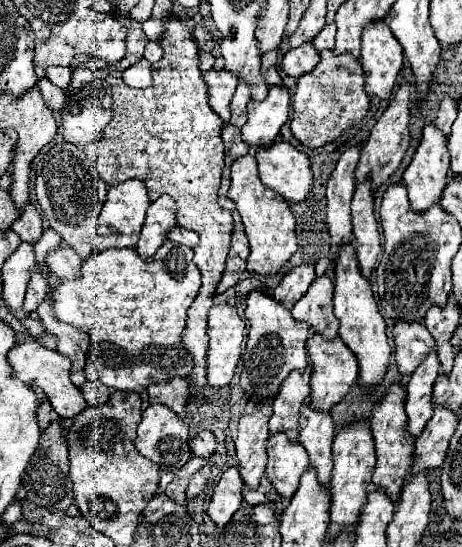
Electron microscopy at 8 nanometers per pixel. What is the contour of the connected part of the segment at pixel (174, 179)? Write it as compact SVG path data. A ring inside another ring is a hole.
M177 17L165 21L161 47L165 55L151 65L151 87L131 89L121 77L113 73L107 75L107 83L113 91L113 119L105 127L105 137L85 147L85 155L97 165L97 171L107 185L139 179L145 183L149 199L171 195L177 207L177 223L197 231L201 237L199 245L193 247L193 261L201 271L203 283L189 307L187 327L183 331L183 345L193 357L193 371L187 377L187 383L191 395L195 395L195 391L203 391L207 385L207 313L213 305L211 299L229 255L233 217L217 203L225 151L221 139L223 123L209 107L207 83L199 69L199 47Z

